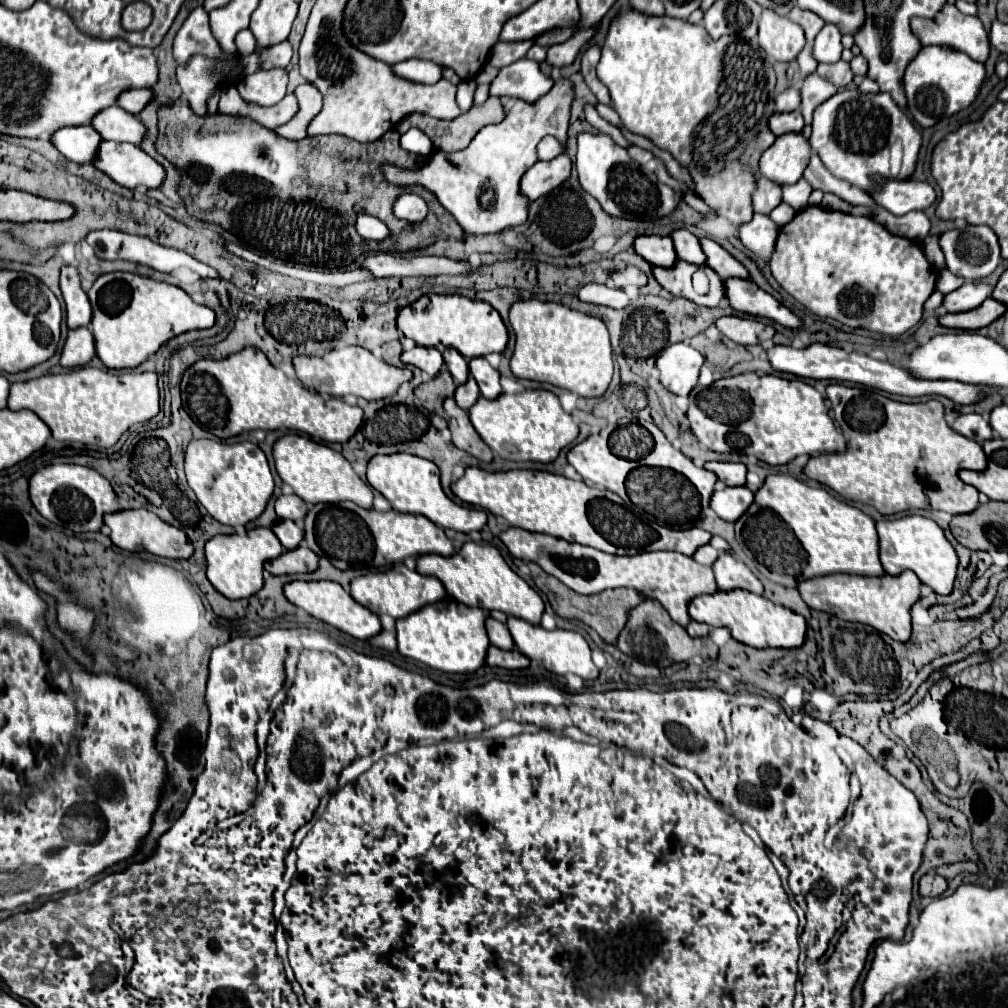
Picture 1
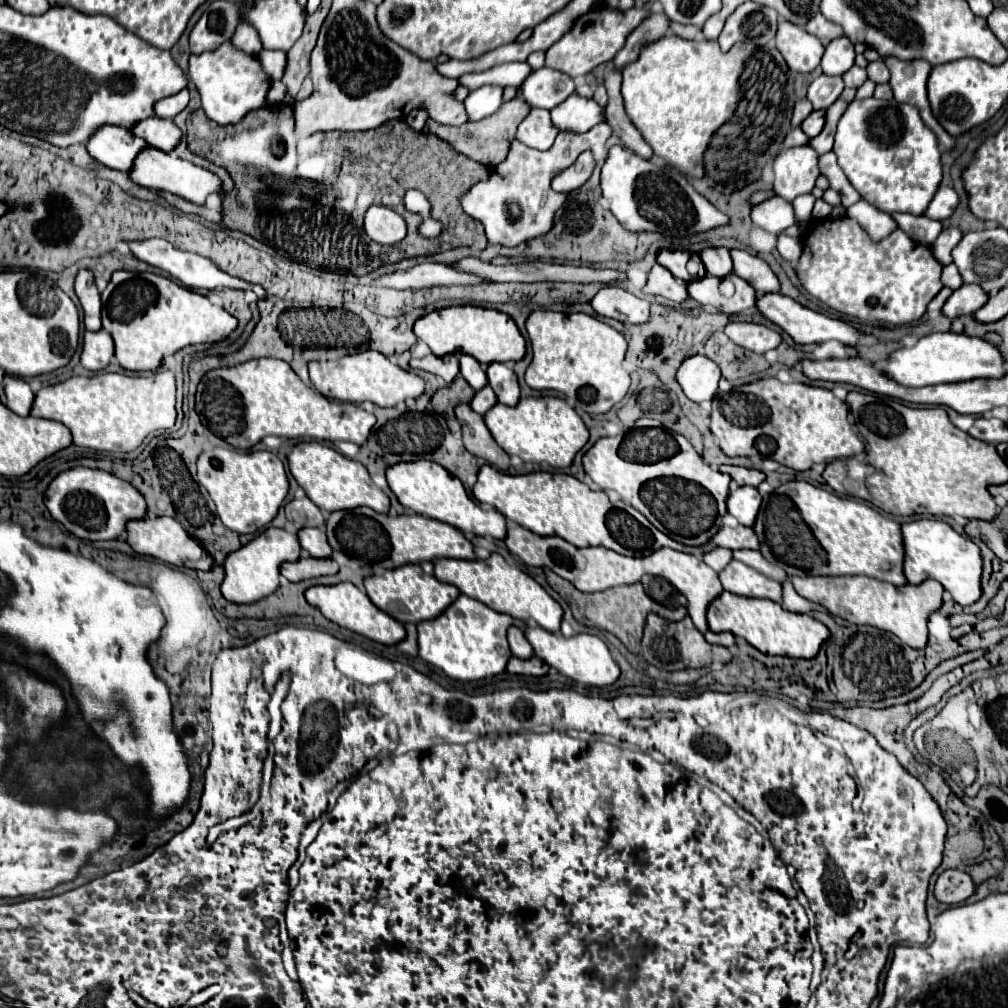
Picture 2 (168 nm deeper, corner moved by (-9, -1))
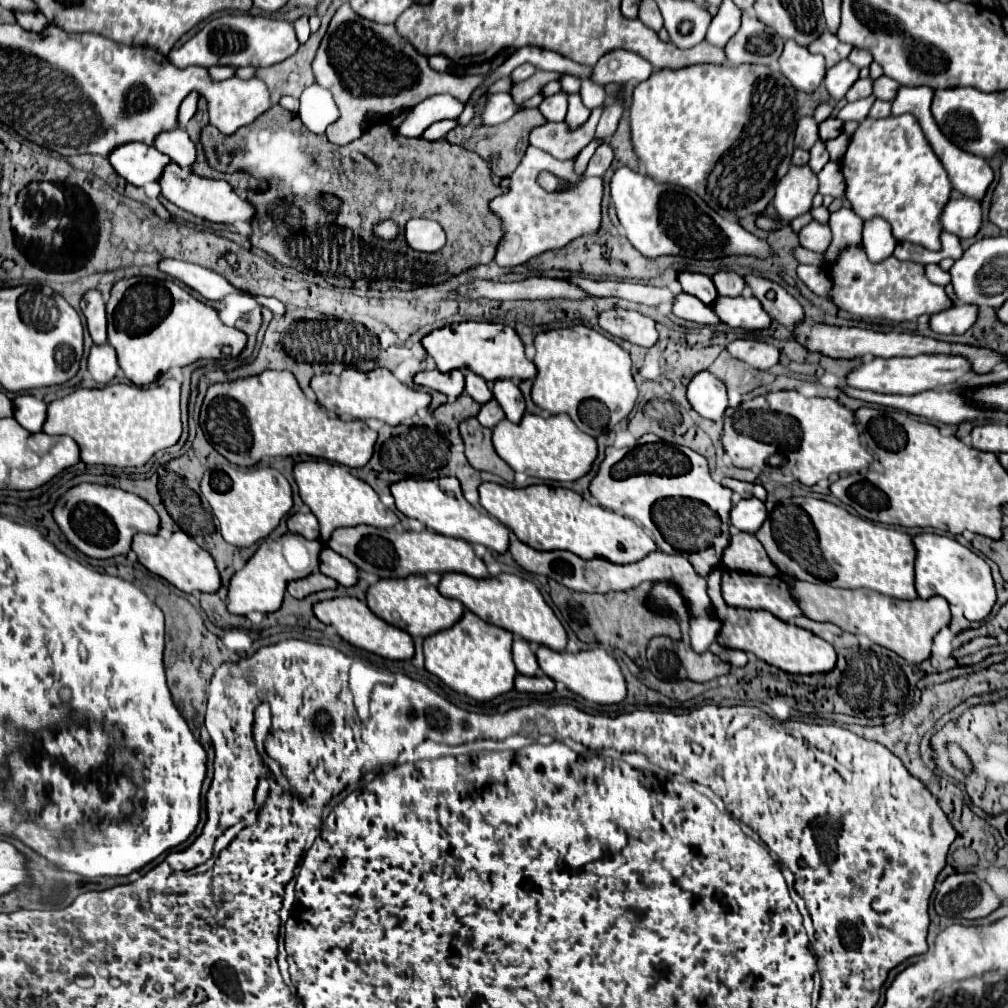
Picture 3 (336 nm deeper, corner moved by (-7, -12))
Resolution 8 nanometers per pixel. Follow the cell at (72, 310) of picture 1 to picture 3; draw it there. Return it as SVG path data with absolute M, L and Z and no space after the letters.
M98 290L86 292L80 302L80 308L86 316L86 326L94 344L104 344L106 342L106 304L100 292Z

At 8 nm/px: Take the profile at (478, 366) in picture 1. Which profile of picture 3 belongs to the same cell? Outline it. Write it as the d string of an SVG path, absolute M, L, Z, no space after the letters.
M498 380L494 382L494 398L500 402L500 406L506 412L506 418L514 424L518 424L526 412L526 402L520 392L520 388L512 380Z

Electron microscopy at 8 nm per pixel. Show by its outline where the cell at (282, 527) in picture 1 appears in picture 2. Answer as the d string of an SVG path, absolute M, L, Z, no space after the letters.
M304 527L298 531L298 541L304 551L308 551L314 557L330 557L330 545L326 541L326 535L320 529Z

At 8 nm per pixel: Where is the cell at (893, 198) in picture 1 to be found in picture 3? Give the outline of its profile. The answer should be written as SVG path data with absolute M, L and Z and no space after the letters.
M972 198L950 200L940 216L942 228L960 238L974 238L982 226L982 208Z

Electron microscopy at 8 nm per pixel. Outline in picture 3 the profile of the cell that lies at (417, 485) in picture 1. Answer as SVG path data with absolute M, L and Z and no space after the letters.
M436 478L436 480L400 480L392 484L392 496L396 498L396 508L408 516L420 520L428 530L452 536L452 538L462 538L470 544L484 544L496 552L506 552L508 550L508 534L510 528L504 526L502 522L494 520L492 516L482 514L476 510L472 504L466 502L460 482L456 478Z

